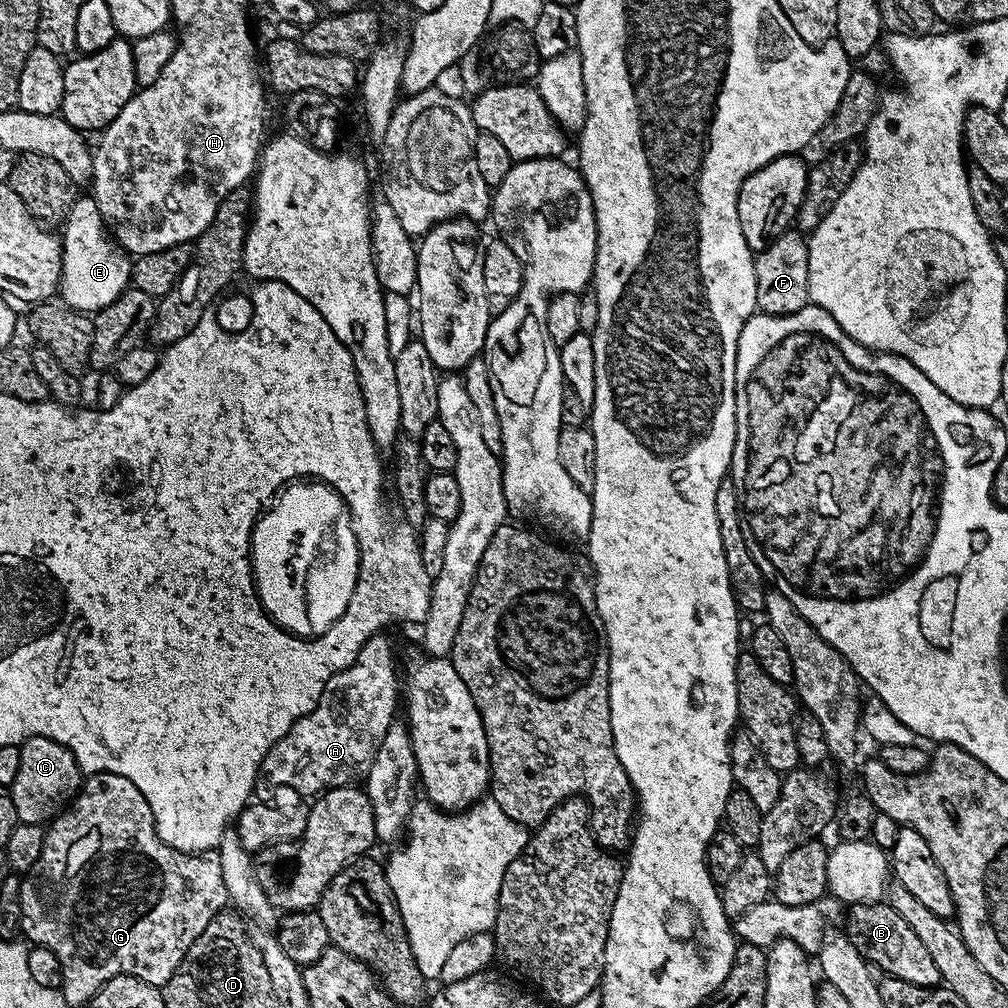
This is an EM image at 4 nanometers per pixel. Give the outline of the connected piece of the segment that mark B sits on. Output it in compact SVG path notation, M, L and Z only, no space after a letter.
M877 902L851 905L850 912L852 917L848 920L846 935L855 948L864 955L869 965L877 969L880 967L881 973L897 976L899 980L923 988L934 988L941 983L938 966L934 966L934 958L930 958L926 946L922 946L918 934L910 930L908 923L898 915L898 910L891 908L887 902Z

